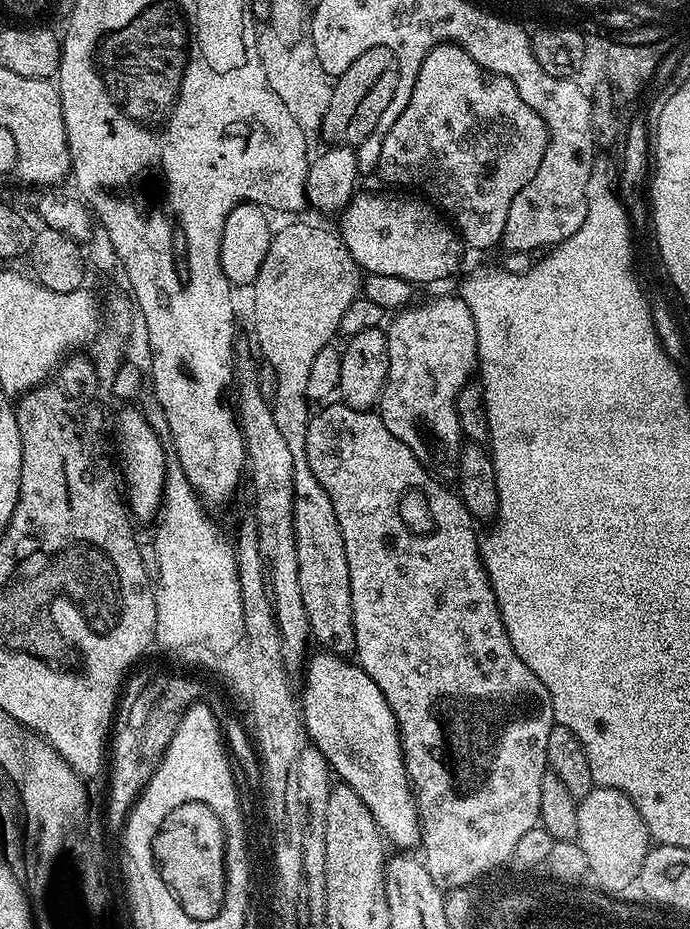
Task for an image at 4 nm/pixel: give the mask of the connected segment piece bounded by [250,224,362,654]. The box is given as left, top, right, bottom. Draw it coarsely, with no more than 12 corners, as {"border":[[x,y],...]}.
{"border":[[288,224],[251,284],[274,422],[294,458],[312,640],[356,651],[346,546],[306,458],[306,381],[362,269],[333,229]]}

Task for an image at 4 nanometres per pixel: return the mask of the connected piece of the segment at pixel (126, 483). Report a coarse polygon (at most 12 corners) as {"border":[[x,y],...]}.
{"border":[[143,411],[120,416],[118,472],[133,521],[155,521],[170,456]]}

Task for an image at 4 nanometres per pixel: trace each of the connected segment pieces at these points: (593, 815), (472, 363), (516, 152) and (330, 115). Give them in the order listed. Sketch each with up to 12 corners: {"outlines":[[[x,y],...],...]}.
{"outlines":[[[617,788],[579,797],[578,831],[608,888],[638,878],[650,837]],[[458,294],[397,311],[378,414],[437,477],[477,371]],[[467,47],[426,54],[375,171],[501,243],[544,119]],[[374,46],[335,77],[322,135],[358,146],[398,88],[398,58]]]}

